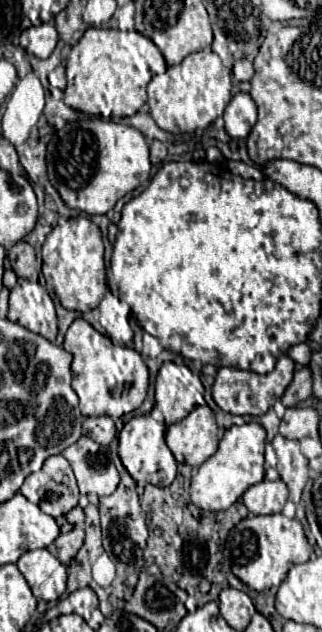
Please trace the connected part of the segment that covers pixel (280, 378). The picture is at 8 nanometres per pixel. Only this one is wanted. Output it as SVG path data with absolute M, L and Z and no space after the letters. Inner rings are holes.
M289 356L279 358L275 370L271 374L255 374L247 370L235 370L235 368L219 368L213 384L213 400L219 404L221 410L229 414L249 414L249 416L263 416L275 400L279 400L285 392L285 388L291 384L295 372L295 362Z

